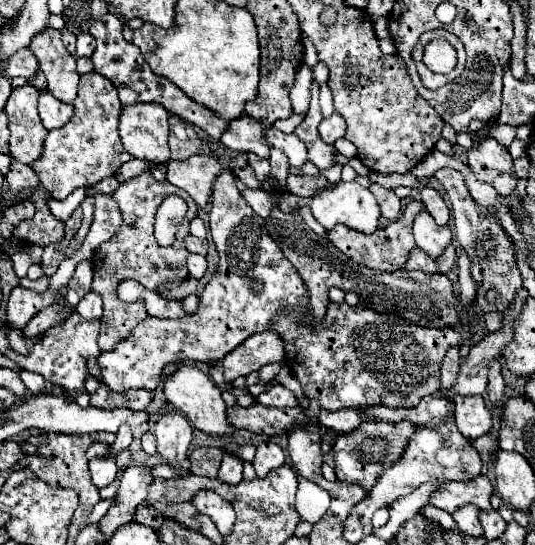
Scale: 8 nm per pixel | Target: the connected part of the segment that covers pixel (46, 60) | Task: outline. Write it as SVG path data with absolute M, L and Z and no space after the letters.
M43 30L33 36L29 50L35 54L40 68L47 78L48 90L61 102L73 104L77 96L79 74L75 70L75 60L67 56L67 50L61 42L61 32Z

